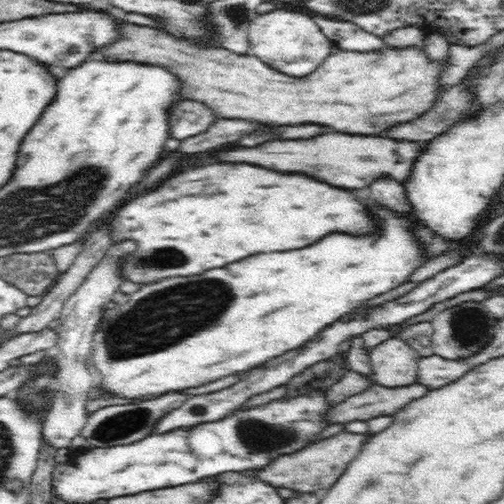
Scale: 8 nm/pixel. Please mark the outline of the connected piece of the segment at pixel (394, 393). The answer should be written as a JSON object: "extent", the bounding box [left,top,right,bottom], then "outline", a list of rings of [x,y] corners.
{"extent":[328,382,427,425],"outline":[[[417,382],[397,388],[375,383],[366,390],[349,396],[344,402],[335,404],[334,410],[328,412],[329,423],[346,425],[354,420],[367,422],[378,416],[392,416],[405,404],[427,392],[427,388]]]}

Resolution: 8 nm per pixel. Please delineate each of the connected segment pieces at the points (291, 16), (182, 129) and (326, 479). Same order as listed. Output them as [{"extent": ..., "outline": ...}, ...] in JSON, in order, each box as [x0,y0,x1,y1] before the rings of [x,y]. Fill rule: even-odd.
[{"extent":[246,8,330,76],"outline":[[[284,8],[272,9],[266,14],[258,14],[249,24],[250,46],[246,54],[262,58],[262,62],[266,62],[274,70],[280,70],[282,74],[306,76],[314,72],[314,68],[322,64],[324,58],[330,54],[330,42],[324,38],[310,14]]]},{"extent":[170,100,214,140],"outline":[[[182,100],[178,106],[170,108],[170,136],[176,140],[184,140],[188,136],[196,136],[208,128],[214,120],[212,112],[204,104]]]},{"extent":[258,432,366,493],"outline":[[[340,432],[334,438],[310,444],[302,450],[298,450],[298,454],[288,454],[288,456],[278,456],[276,460],[272,460],[270,466],[266,465],[264,472],[258,472],[258,477],[262,481],[274,486],[284,486],[284,488],[292,488],[292,490],[302,491],[303,493],[319,493],[326,490],[318,490],[318,488],[328,488],[338,476],[341,476],[342,470],[346,468],[344,464],[348,464],[358,452],[360,446],[364,442],[366,436],[356,436],[356,434]]]}]

